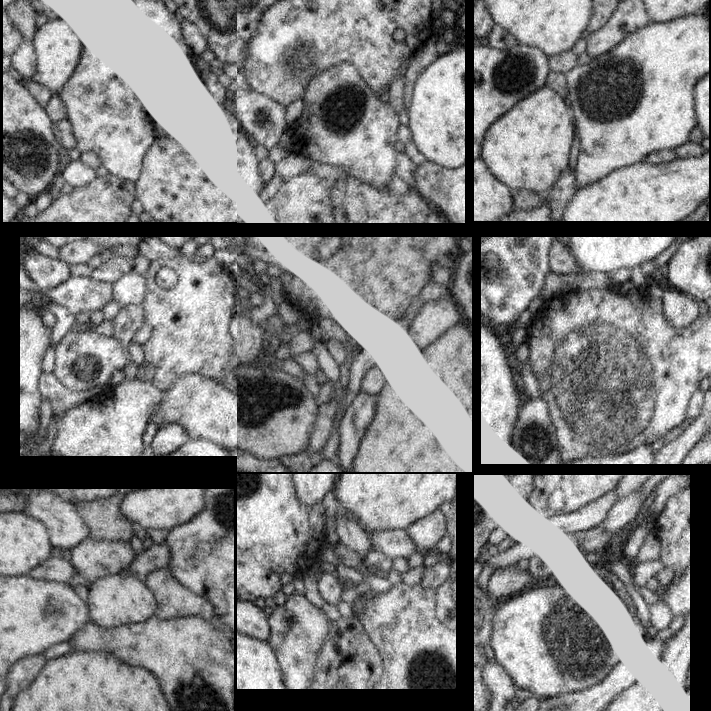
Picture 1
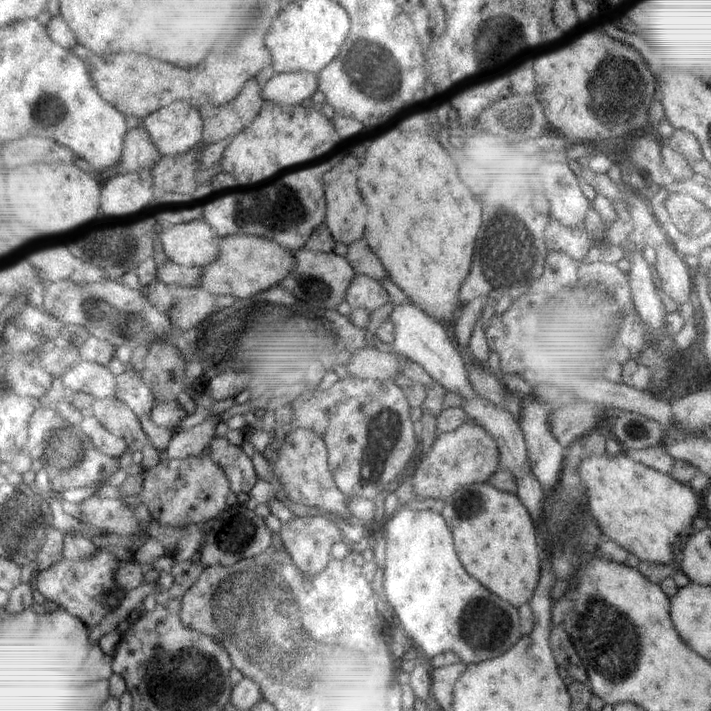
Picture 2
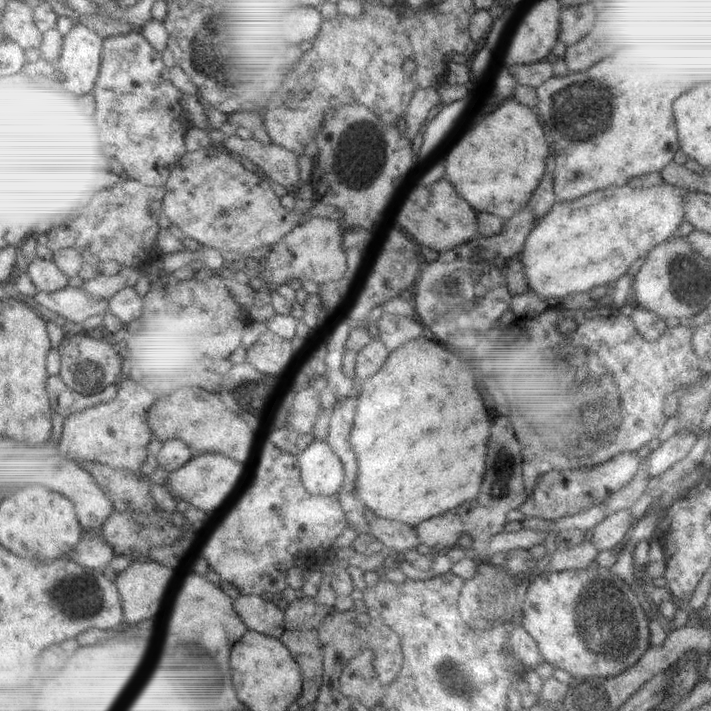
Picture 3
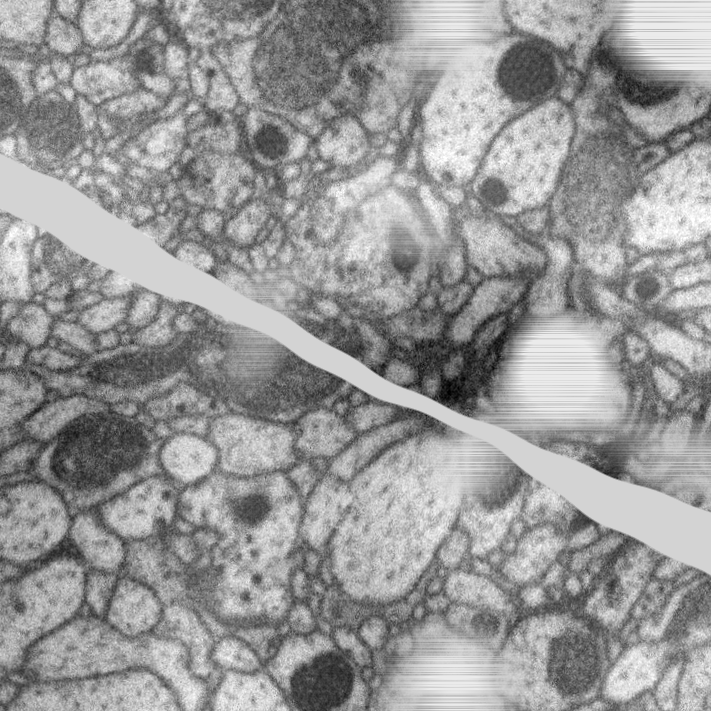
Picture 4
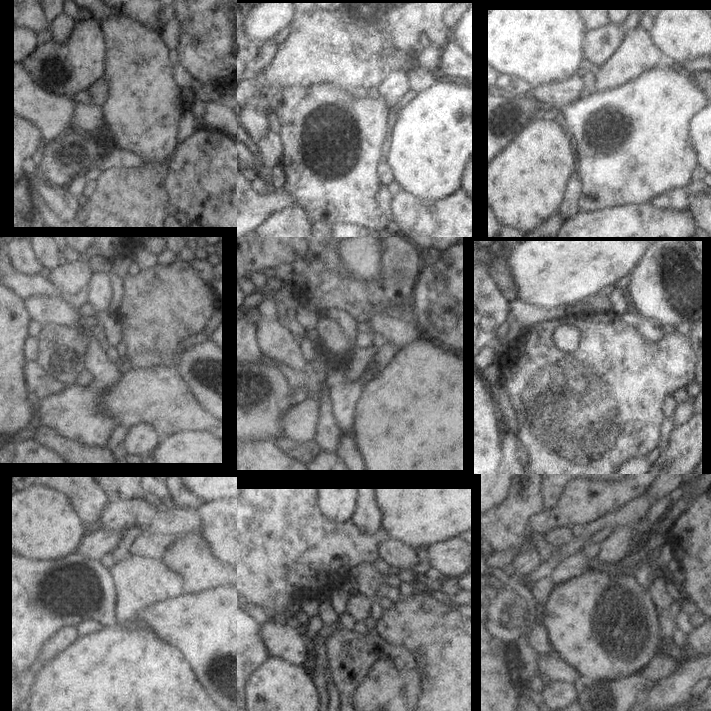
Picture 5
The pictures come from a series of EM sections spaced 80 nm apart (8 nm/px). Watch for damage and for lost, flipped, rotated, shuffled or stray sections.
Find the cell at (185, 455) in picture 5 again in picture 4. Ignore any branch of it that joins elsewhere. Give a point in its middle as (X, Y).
(149, 508)

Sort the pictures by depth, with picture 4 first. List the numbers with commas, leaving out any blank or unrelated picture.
4, 2, 1, 3, 5

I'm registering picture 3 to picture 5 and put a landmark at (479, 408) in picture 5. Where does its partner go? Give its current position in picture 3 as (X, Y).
(474, 396)

